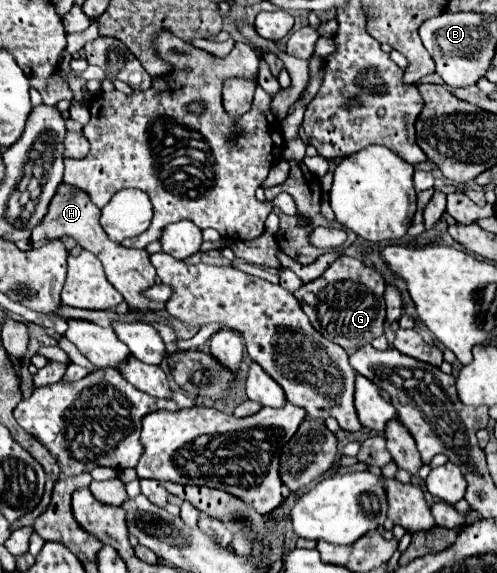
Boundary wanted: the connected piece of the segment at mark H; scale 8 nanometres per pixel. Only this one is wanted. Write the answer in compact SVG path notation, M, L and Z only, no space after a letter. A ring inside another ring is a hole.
M62 182L58 186L56 196L50 202L48 214L34 228L32 240L34 242L36 240L54 240L64 234L72 236L84 250L90 250L92 254L96 254L100 258L100 262L104 264L106 278L112 282L112 286L116 286L122 292L130 310L160 310L160 308L164 308L164 302L152 302L142 296L142 290L152 286L154 278L156 278L156 270L150 264L150 254L146 250L134 250L134 248L128 250L128 248L122 248L122 244L112 242L108 238L108 234L104 232L104 228L100 226L100 208L96 204L92 204L92 200L88 200L88 194L84 190Z

